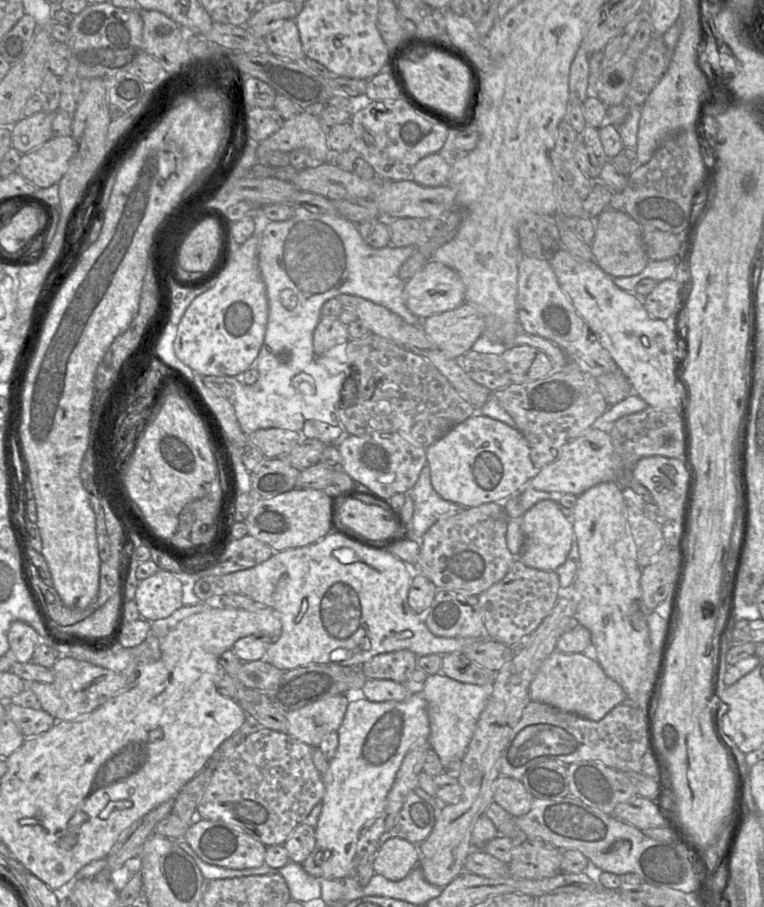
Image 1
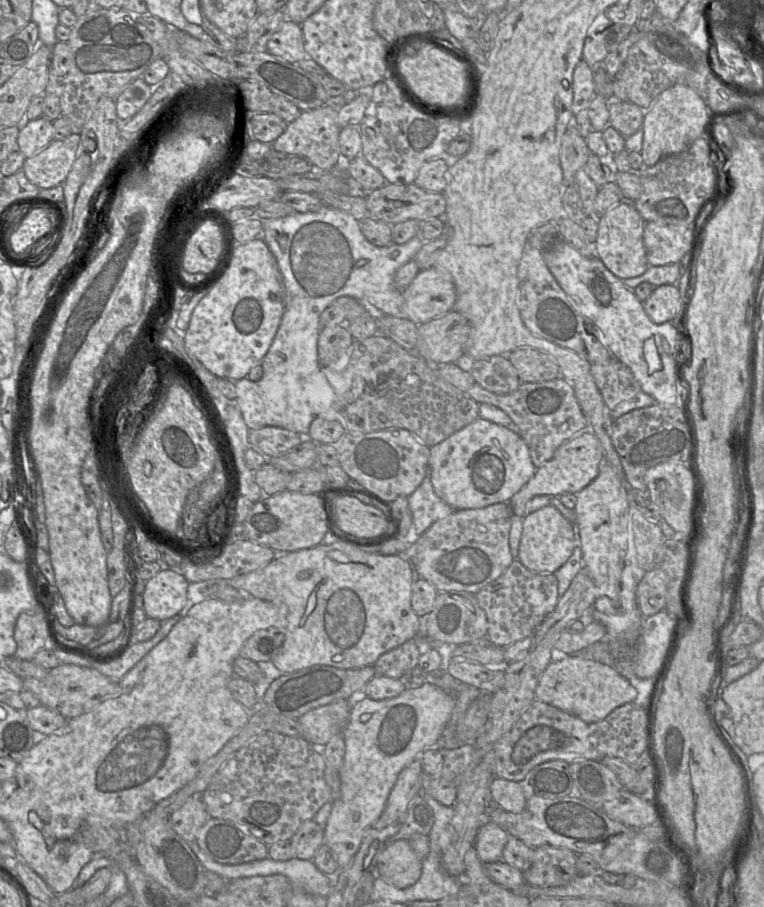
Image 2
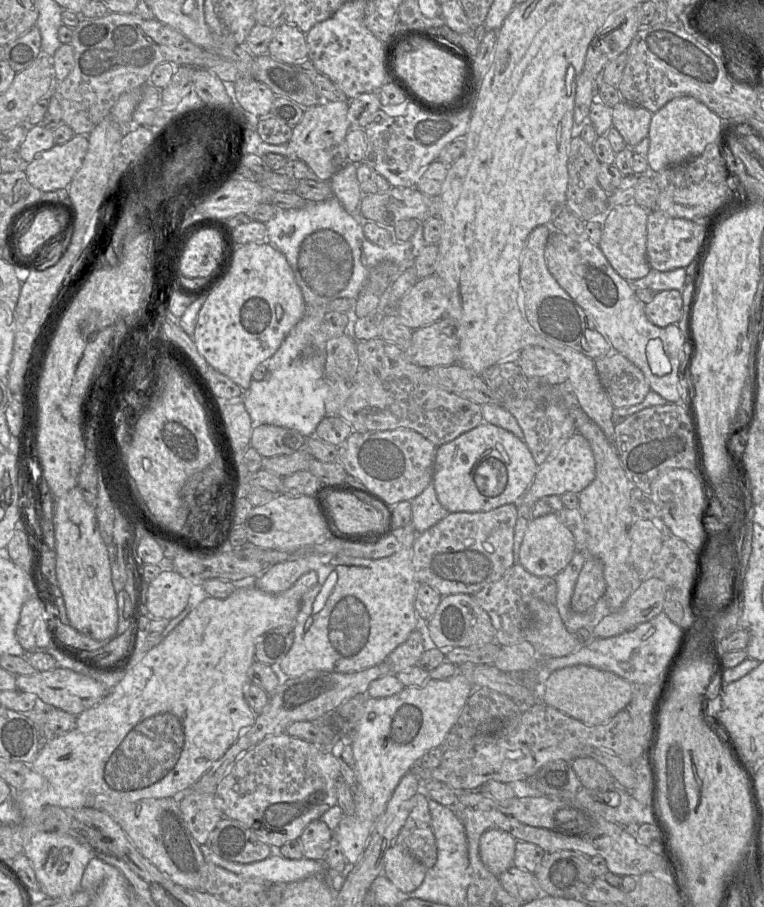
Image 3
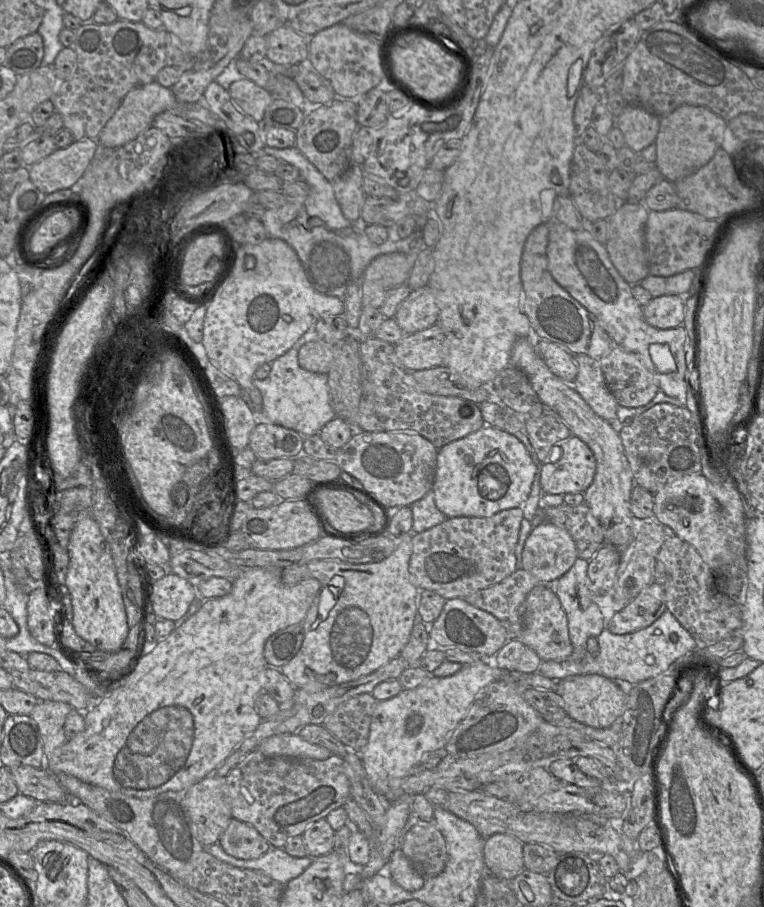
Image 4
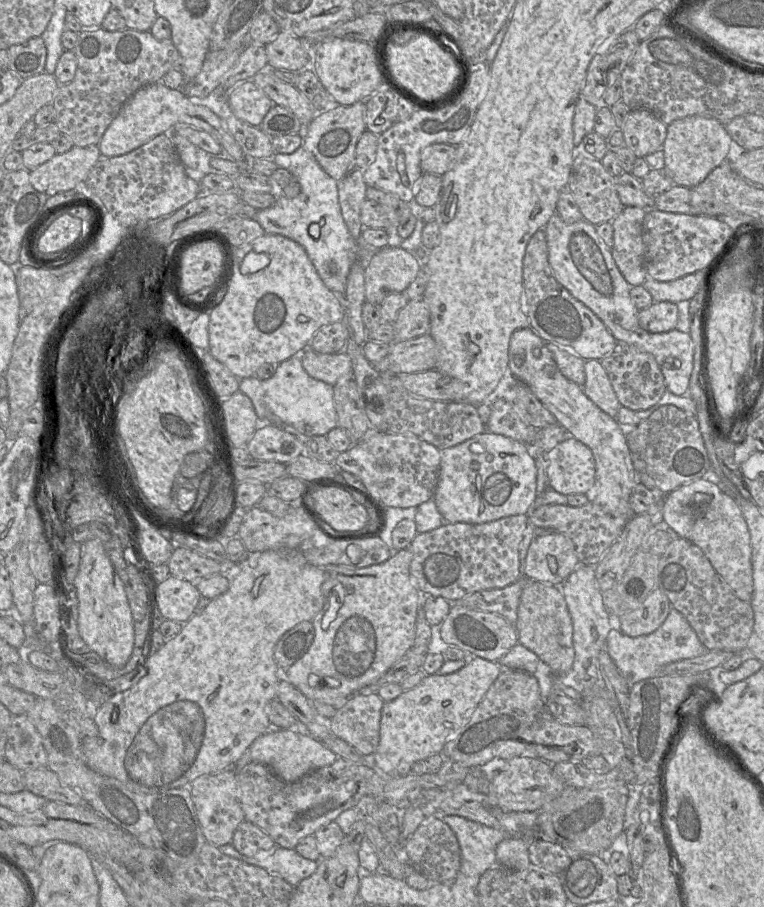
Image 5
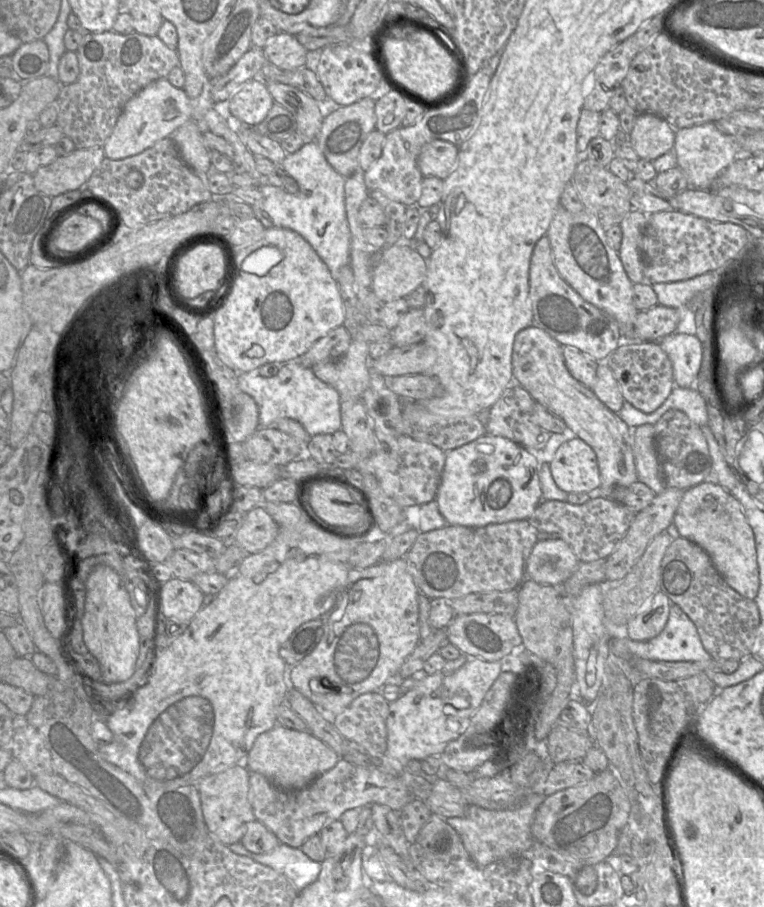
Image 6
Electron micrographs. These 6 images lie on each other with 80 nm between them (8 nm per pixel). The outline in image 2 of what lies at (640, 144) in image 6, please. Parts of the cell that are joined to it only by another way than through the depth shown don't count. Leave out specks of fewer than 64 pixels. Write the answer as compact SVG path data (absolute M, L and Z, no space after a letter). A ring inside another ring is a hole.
M611 100L608 111L609 125L624 138L633 135L643 124L645 110L631 102Z

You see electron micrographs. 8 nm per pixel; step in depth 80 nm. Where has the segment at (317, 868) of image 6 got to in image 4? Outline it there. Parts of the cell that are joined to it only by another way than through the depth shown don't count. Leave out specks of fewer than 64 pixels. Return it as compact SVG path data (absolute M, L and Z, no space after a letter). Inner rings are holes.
M219 843L209 845L206 851L217 859L228 863L234 867L241 869L256 870L264 873L265 875L271 877L272 879L278 881L282 885L286 885L292 879L300 876L313 862L313 859L309 856L306 857L293 857L285 852L283 848L271 847L269 851L256 859L239 859L227 854Z

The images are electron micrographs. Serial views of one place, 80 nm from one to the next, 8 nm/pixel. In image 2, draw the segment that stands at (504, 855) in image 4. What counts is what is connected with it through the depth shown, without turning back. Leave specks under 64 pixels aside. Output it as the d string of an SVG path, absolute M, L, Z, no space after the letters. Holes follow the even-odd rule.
M484 823L479 828L474 843L480 860L484 864L501 861L509 838L508 832L496 823Z

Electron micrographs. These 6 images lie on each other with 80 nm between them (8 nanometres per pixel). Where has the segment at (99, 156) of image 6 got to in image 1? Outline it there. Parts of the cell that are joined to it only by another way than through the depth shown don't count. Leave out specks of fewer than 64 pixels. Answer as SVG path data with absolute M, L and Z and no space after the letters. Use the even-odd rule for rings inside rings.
M71 136L52 137L41 146L22 154L18 172L38 189L58 184L66 173L75 150Z

